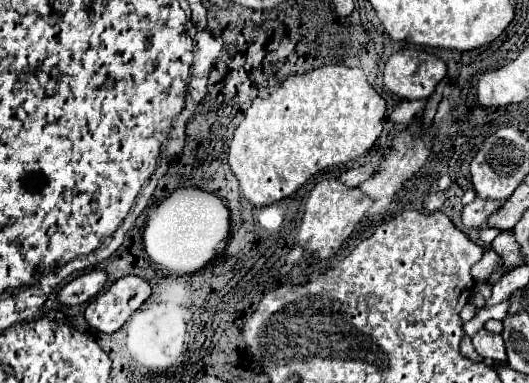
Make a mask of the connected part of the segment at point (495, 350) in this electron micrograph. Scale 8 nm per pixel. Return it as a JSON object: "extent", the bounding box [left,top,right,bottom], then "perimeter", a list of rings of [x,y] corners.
{"extent":[472,331,506,361],"perimeter":[[[478,331],[472,337],[472,343],[476,347],[476,351],[486,357],[486,359],[498,359],[498,361],[506,361],[505,343],[501,334],[492,334],[488,331]]]}

